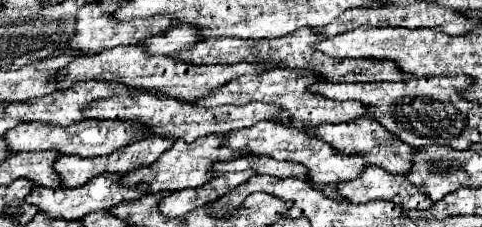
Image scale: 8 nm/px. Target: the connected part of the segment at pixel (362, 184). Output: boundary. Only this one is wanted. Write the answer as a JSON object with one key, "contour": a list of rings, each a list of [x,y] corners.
{"contour":[[[369,166],[361,178],[353,182],[337,184],[339,194],[349,202],[371,202],[371,200],[391,200],[403,206],[405,210],[429,210],[435,202],[415,184],[411,184],[405,176],[391,174],[381,170],[379,166]]]}

